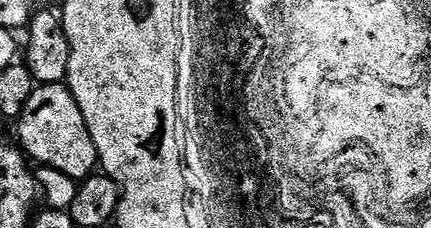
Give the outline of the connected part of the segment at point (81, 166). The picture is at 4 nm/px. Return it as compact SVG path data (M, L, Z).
M43 83L35 86L32 101L28 101L16 127L19 139L17 142L21 150L35 164L43 163L44 166L51 167L75 181L88 179L95 174L99 166L98 150L76 105L74 94L66 83Z

